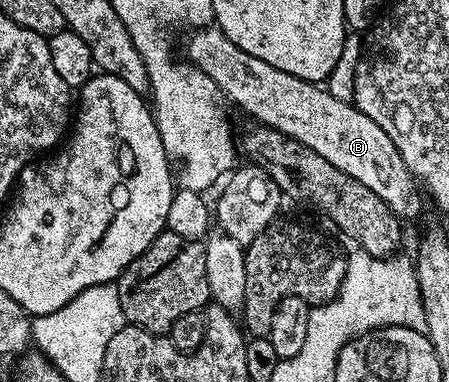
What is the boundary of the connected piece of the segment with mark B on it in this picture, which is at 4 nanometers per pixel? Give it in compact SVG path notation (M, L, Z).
M216 28L198 29L190 38L193 39L189 42L188 61L199 67L207 76L211 76L218 91L226 99L229 97L239 109L246 110L254 118L254 123L270 126L299 140L299 144L307 144L307 148L319 152L323 160L335 164L339 172L347 172L347 176L359 180L359 184L367 184L367 188L371 188L371 192L375 192L379 200L386 202L396 212L398 218L408 220L420 212L421 198L417 195L418 183L407 168L399 148L395 148L391 136L387 136L387 132L383 132L383 128L379 128L379 124L375 124L371 116L358 110L352 101L344 102L331 96L331 92L324 85L299 80L299 76L291 76L291 72L279 72L279 68L271 68L267 60L259 60L259 56L251 56L251 52L243 52L243 48L231 44L229 37Z

